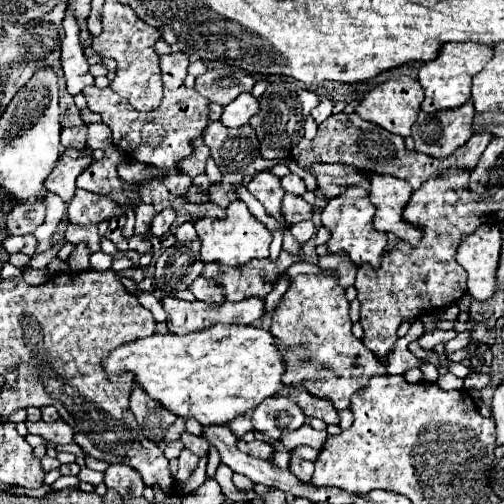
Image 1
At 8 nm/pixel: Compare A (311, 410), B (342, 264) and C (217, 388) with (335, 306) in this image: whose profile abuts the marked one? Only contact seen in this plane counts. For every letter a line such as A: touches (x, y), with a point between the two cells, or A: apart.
A: touches (314, 396)
B: touches (338, 283)
C: touches (280, 355)

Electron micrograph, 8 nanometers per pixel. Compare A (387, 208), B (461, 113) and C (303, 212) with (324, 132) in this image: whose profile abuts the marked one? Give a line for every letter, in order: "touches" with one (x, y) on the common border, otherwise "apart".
A: touches (393, 176)
B: touches (445, 157)
C: apart

